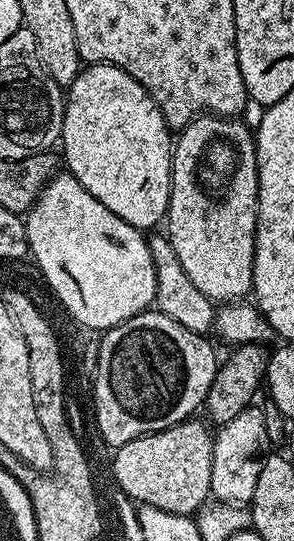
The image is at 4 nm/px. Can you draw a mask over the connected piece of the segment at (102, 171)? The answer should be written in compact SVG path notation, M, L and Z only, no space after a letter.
M106 63L80 68L65 93L62 145L66 168L117 219L125 219L134 229L151 231L166 218L173 133L149 91L133 75Z

